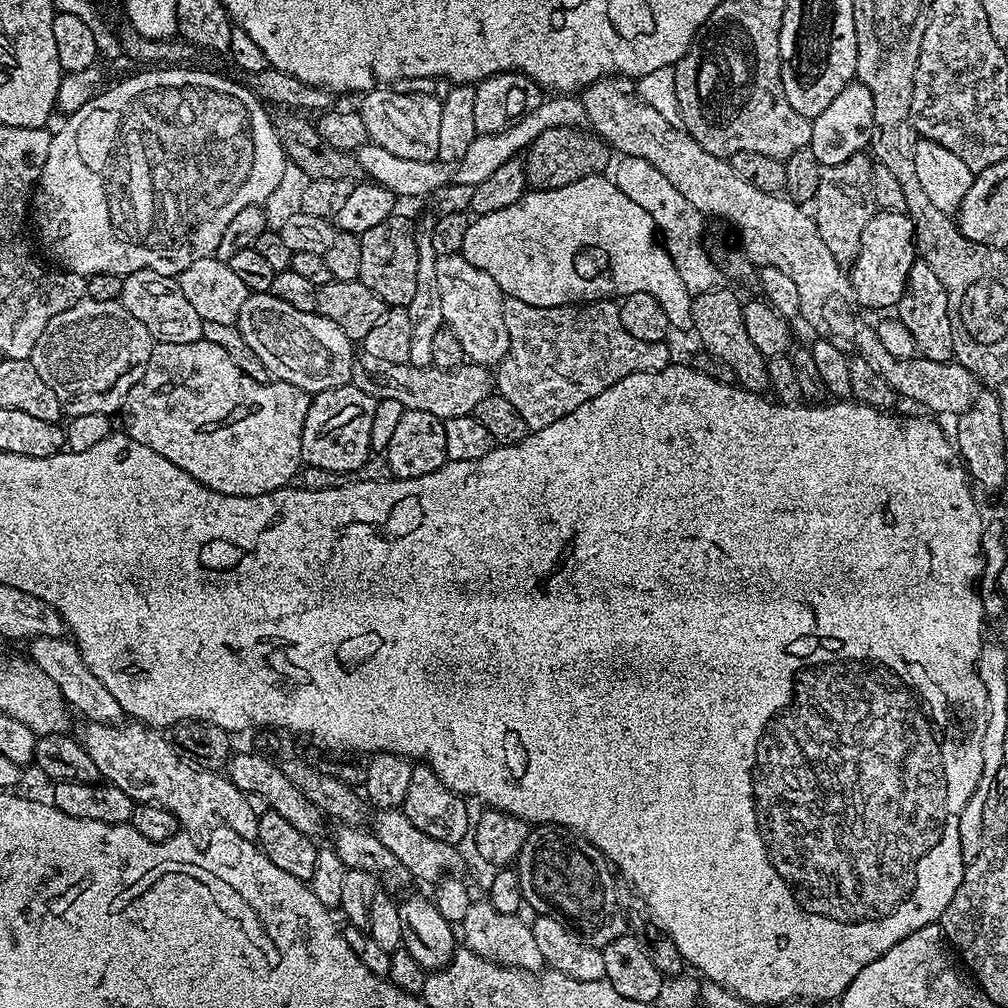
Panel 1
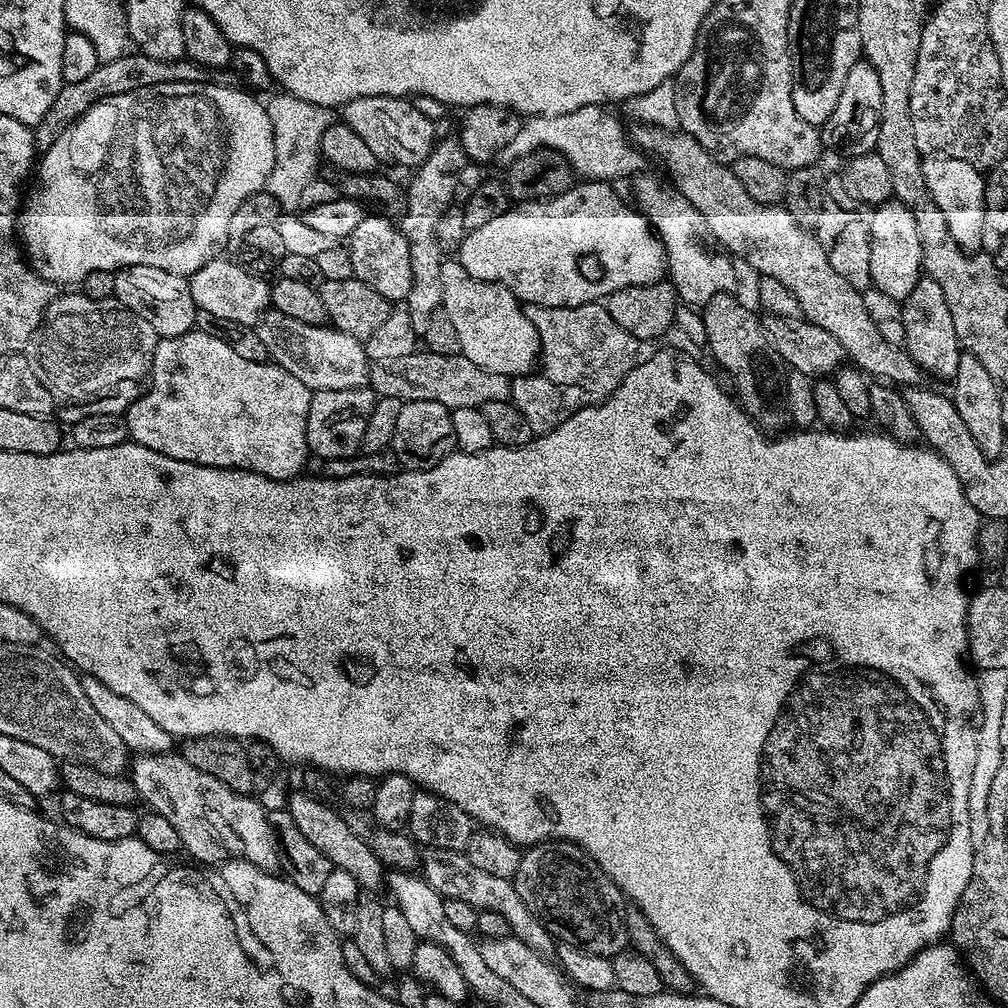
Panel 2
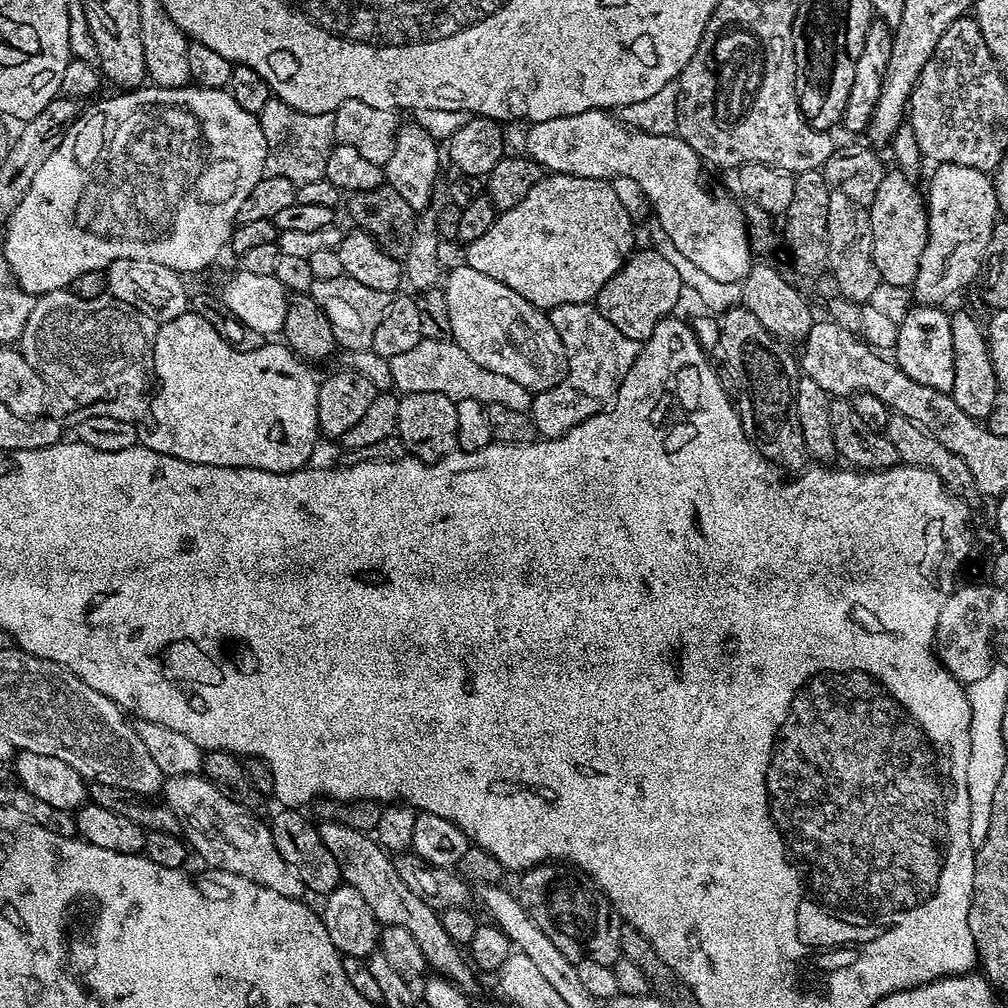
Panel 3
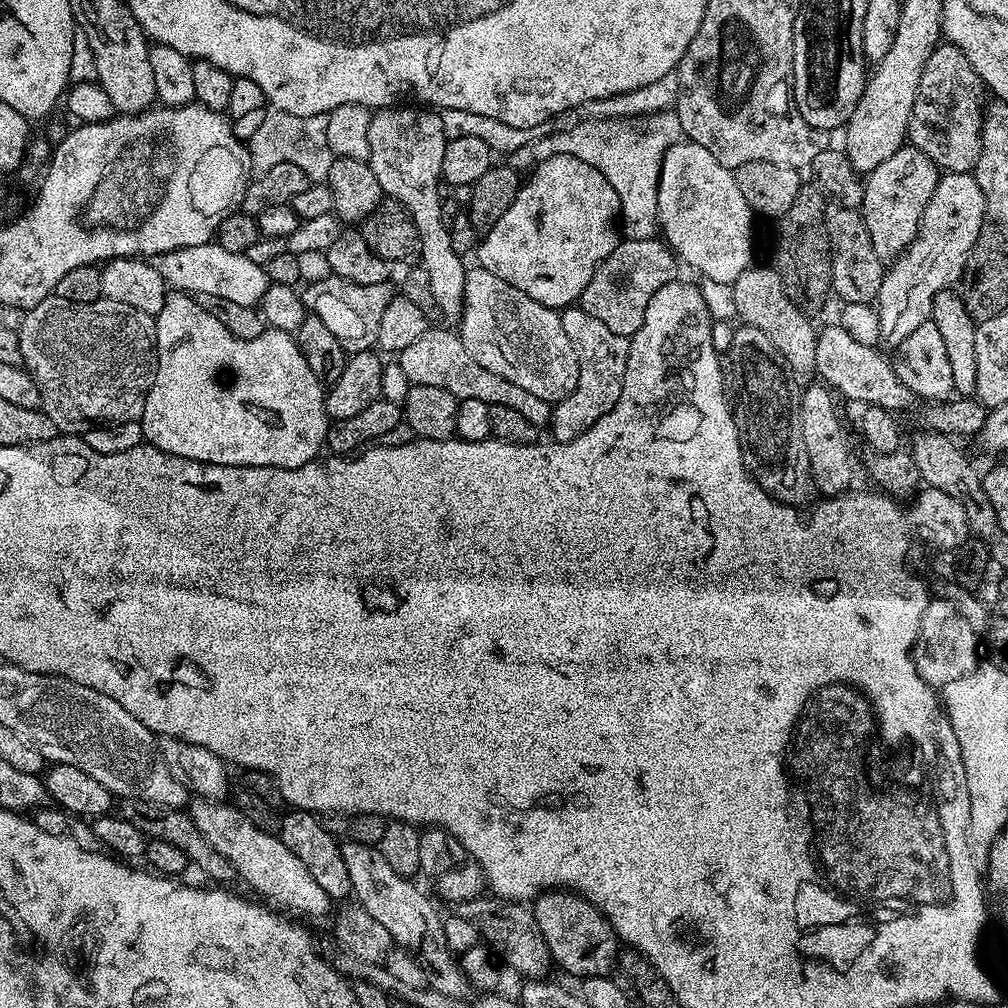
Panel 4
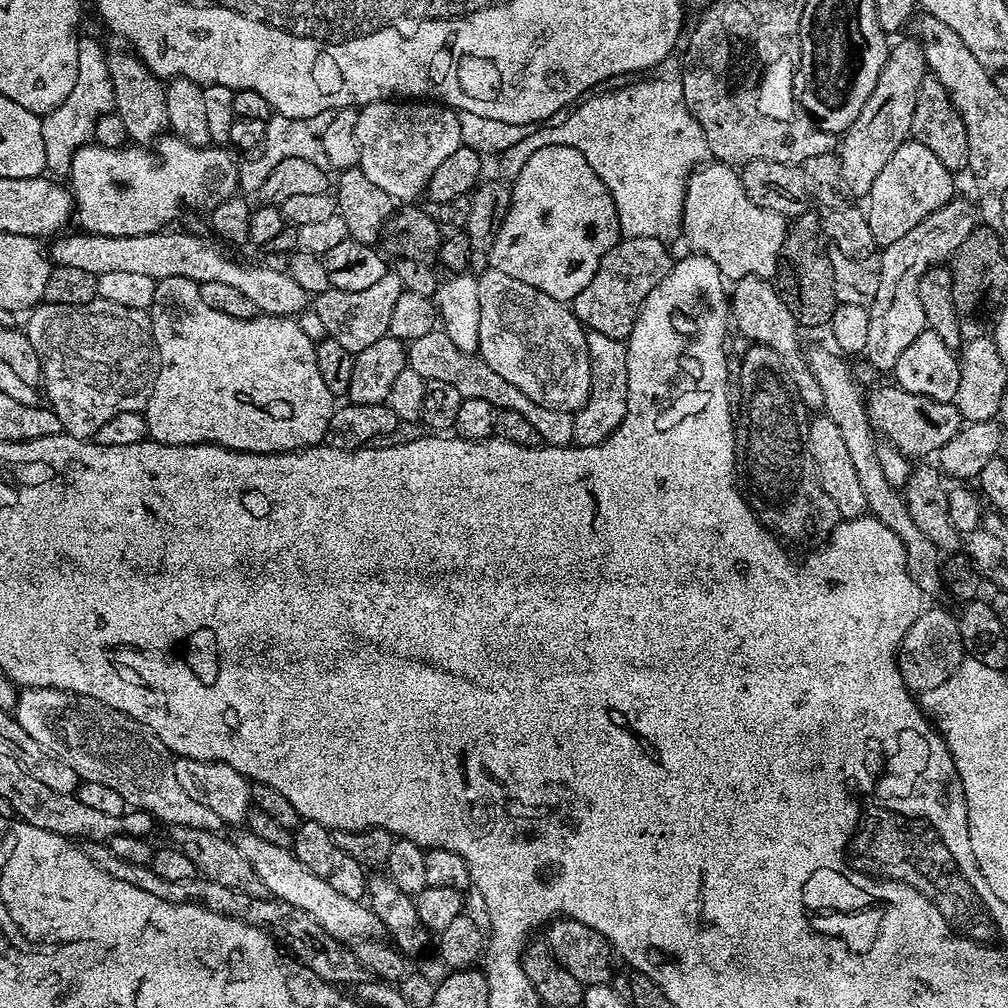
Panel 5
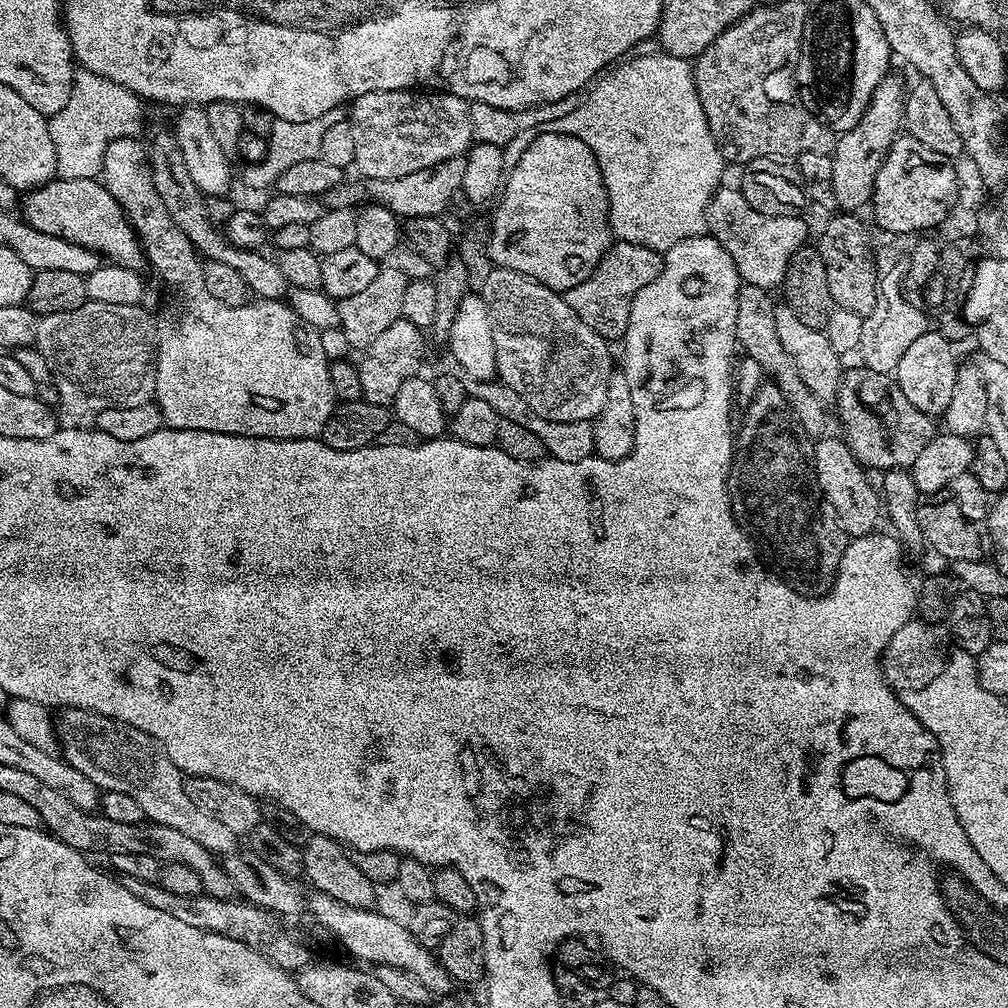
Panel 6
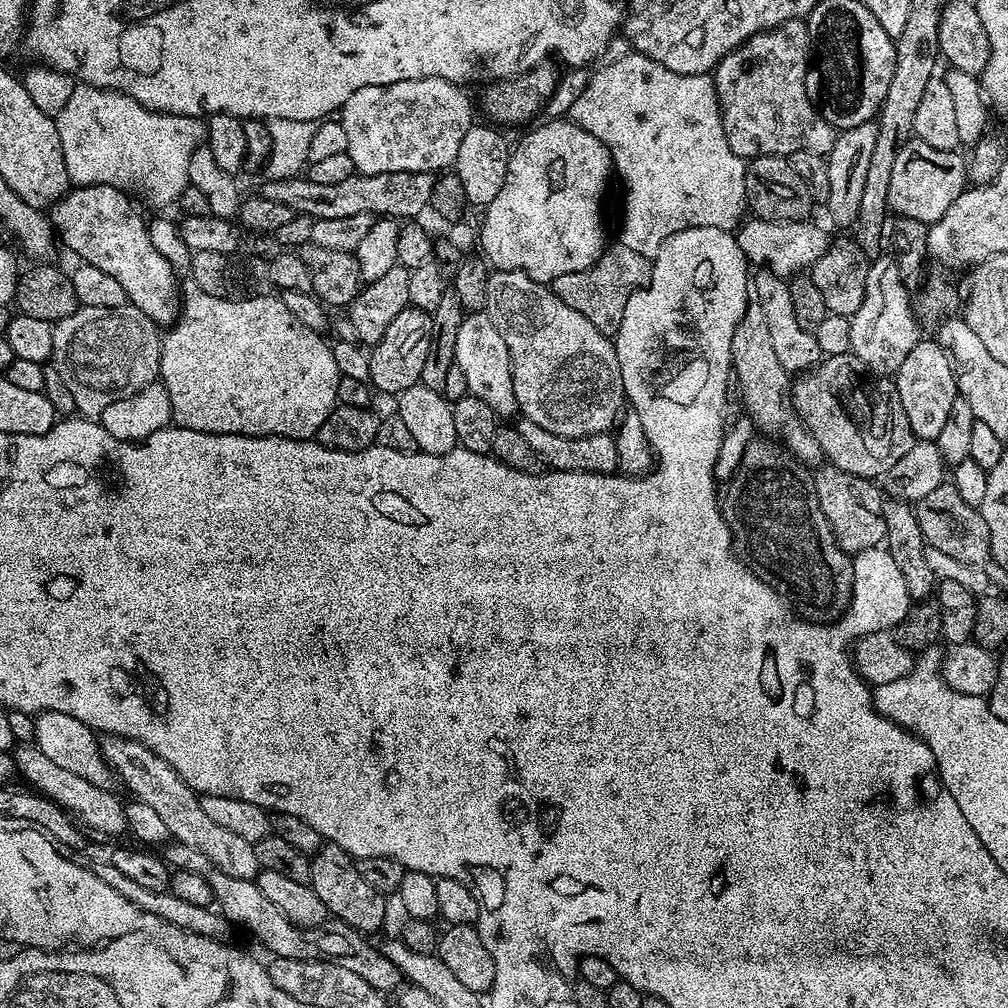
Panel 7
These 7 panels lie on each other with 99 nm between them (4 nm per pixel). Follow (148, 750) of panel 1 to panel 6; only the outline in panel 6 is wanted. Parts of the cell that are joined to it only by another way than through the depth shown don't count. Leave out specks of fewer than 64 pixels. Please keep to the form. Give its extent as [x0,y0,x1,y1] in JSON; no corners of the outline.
[306,891,454,994]

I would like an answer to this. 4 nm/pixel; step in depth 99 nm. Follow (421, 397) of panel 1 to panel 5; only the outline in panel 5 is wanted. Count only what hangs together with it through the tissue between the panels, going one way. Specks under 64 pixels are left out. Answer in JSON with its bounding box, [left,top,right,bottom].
[407,330,574,448]

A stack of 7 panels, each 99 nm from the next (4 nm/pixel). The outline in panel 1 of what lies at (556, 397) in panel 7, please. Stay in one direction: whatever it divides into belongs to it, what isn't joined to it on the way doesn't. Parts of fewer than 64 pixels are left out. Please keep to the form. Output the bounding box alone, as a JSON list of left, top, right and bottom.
[438,254,508,366]

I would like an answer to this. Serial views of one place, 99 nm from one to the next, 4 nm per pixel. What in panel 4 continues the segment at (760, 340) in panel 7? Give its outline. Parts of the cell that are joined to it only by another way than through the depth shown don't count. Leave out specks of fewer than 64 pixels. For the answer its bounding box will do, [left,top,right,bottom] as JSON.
[731,267,818,377]

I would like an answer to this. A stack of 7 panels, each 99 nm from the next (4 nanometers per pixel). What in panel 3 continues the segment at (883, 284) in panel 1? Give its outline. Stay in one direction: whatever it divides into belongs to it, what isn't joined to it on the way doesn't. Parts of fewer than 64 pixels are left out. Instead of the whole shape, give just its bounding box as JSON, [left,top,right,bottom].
[870,170,928,288]

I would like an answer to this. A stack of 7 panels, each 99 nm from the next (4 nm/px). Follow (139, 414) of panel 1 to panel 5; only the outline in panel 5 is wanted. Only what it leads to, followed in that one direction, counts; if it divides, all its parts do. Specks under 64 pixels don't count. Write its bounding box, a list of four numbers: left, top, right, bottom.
[144,278,337,452]

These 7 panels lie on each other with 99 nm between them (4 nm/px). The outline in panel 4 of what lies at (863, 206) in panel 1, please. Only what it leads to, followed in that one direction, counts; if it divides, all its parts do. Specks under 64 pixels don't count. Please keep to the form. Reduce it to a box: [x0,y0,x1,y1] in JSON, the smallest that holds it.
[825,202,886,304]

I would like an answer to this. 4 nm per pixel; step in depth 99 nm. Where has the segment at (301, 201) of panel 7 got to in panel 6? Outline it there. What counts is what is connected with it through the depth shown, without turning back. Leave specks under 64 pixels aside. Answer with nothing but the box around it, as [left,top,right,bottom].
[322,156,465,218]

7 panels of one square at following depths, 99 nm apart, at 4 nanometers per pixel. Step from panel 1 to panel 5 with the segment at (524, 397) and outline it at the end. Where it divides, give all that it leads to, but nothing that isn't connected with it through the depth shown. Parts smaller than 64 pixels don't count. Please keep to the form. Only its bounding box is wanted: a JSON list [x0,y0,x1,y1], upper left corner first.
[572,332,628,448]

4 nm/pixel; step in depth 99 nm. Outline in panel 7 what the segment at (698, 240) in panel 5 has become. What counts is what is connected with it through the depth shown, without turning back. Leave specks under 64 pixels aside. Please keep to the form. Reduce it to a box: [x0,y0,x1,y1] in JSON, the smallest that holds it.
[735,218,830,278]

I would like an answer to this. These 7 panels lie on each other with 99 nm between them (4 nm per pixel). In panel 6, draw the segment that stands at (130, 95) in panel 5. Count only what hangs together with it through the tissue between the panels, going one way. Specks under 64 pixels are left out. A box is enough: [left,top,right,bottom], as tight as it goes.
[146,128,290,300]

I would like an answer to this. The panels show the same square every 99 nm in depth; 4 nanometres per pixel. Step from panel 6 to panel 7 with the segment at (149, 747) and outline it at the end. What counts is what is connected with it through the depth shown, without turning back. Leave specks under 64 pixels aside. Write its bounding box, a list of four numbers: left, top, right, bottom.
[98,735,261,879]

